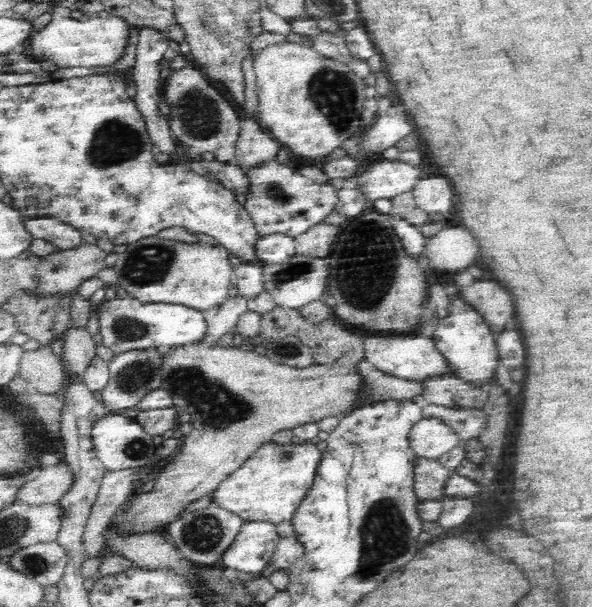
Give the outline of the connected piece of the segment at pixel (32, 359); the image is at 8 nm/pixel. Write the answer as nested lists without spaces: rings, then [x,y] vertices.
[[[39,345],[20,355],[18,376],[40,394],[53,394],[62,382],[62,364],[52,347]]]

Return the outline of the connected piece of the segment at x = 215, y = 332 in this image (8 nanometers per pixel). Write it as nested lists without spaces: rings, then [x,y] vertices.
[[[242,293],[236,296],[228,296],[220,305],[213,306],[205,311],[206,321],[208,321],[208,334],[204,342],[216,344],[218,338],[230,332],[236,324],[241,314],[248,311],[248,297]]]

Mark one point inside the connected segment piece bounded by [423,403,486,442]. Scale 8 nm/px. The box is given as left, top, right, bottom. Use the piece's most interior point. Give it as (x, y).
(467, 423)

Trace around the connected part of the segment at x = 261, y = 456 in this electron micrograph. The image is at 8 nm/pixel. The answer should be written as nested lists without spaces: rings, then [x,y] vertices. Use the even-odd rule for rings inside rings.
[[[293,441],[284,445],[266,443],[246,460],[242,467],[237,468],[215,489],[214,503],[220,508],[240,516],[244,521],[272,521],[276,524],[291,520],[304,498],[312,492],[322,460],[323,452],[312,441]]]

